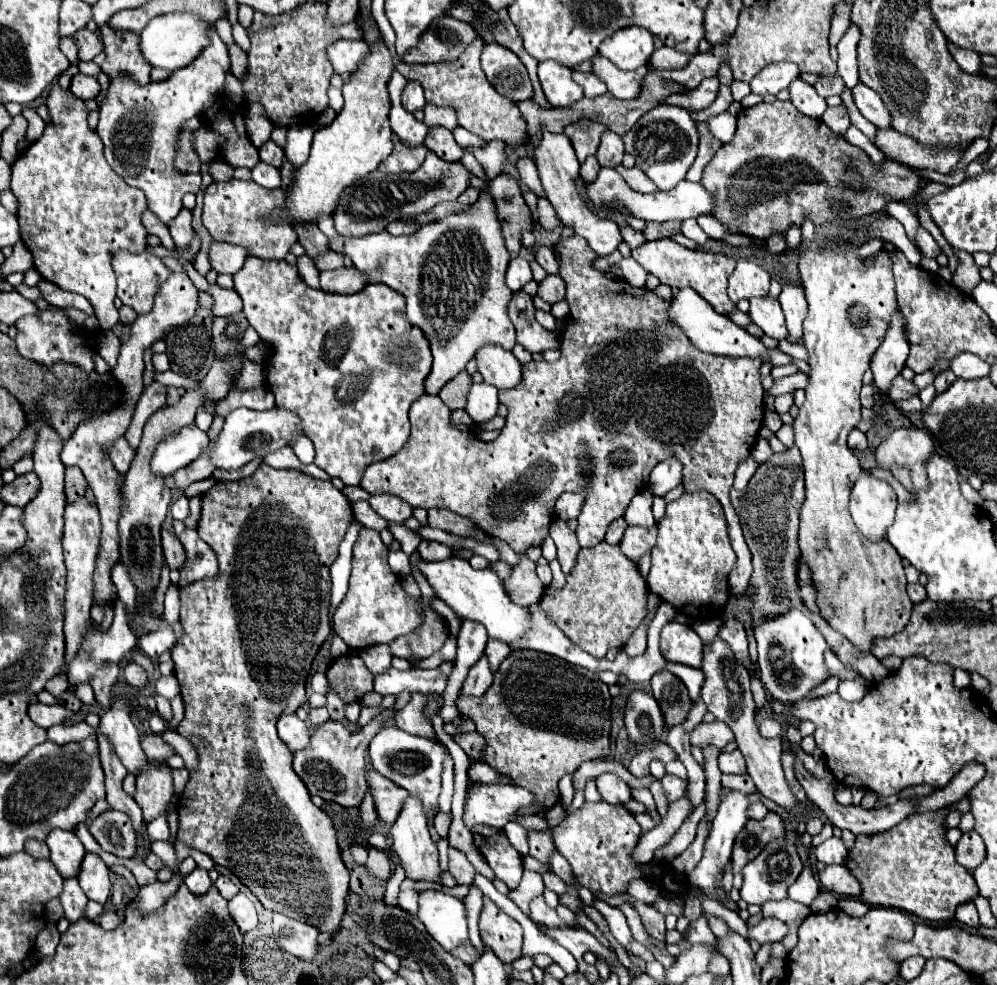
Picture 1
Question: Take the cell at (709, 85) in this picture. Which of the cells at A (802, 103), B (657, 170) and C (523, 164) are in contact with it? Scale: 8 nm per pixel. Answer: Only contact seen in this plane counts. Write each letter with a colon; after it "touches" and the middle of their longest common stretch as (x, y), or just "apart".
A: apart
B: touches (676, 105)
C: apart

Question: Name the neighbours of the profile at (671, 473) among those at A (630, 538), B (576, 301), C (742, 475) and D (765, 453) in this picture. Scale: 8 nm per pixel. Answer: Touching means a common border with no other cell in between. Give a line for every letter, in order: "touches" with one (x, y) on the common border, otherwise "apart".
A: apart
B: touches (677, 460)
C: apart
D: apart

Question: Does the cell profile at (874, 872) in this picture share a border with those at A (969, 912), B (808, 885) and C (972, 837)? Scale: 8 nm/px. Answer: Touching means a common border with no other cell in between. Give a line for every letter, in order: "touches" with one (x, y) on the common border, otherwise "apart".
A: touches (957, 906)
B: apart
C: touches (960, 863)

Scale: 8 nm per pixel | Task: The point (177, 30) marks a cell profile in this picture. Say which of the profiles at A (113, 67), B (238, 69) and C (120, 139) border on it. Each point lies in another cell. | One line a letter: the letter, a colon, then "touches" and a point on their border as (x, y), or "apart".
A: touches (141, 52)
B: apart
C: touches (199, 53)

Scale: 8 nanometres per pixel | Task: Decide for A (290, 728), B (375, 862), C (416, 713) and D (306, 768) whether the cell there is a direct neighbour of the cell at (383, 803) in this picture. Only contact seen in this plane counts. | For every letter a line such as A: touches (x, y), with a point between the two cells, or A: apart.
A: apart
B: apart
C: apart
D: touches (366, 781)

